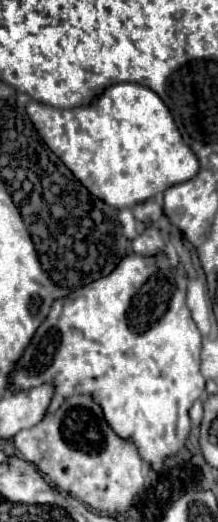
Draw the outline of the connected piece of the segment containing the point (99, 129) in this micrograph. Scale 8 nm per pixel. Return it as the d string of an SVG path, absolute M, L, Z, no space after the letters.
M130 82L114 84L94 104L72 110L60 110L32 100L26 112L48 148L92 196L112 208L132 208L198 174L198 160L182 142L170 110L146 86Z

